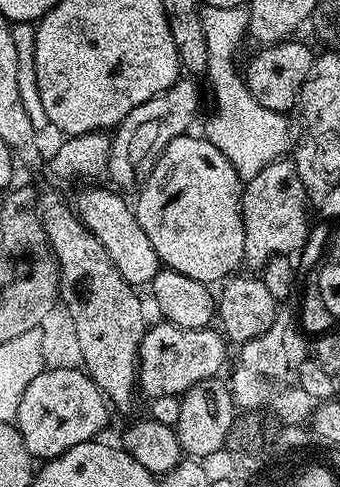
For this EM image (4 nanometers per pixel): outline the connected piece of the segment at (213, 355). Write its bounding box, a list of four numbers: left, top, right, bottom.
[137,324,227,398]

